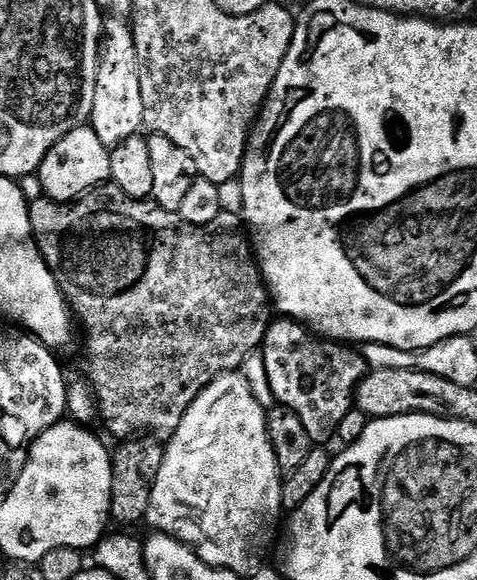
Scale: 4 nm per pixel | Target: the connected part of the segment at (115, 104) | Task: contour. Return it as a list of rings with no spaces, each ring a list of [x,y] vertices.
[[[108,18],[100,40],[100,60],[96,63],[94,108],[90,119],[92,131],[102,144],[114,147],[130,136],[140,134],[144,126],[142,84],[138,72],[138,52],[134,48],[132,27],[120,18]]]

